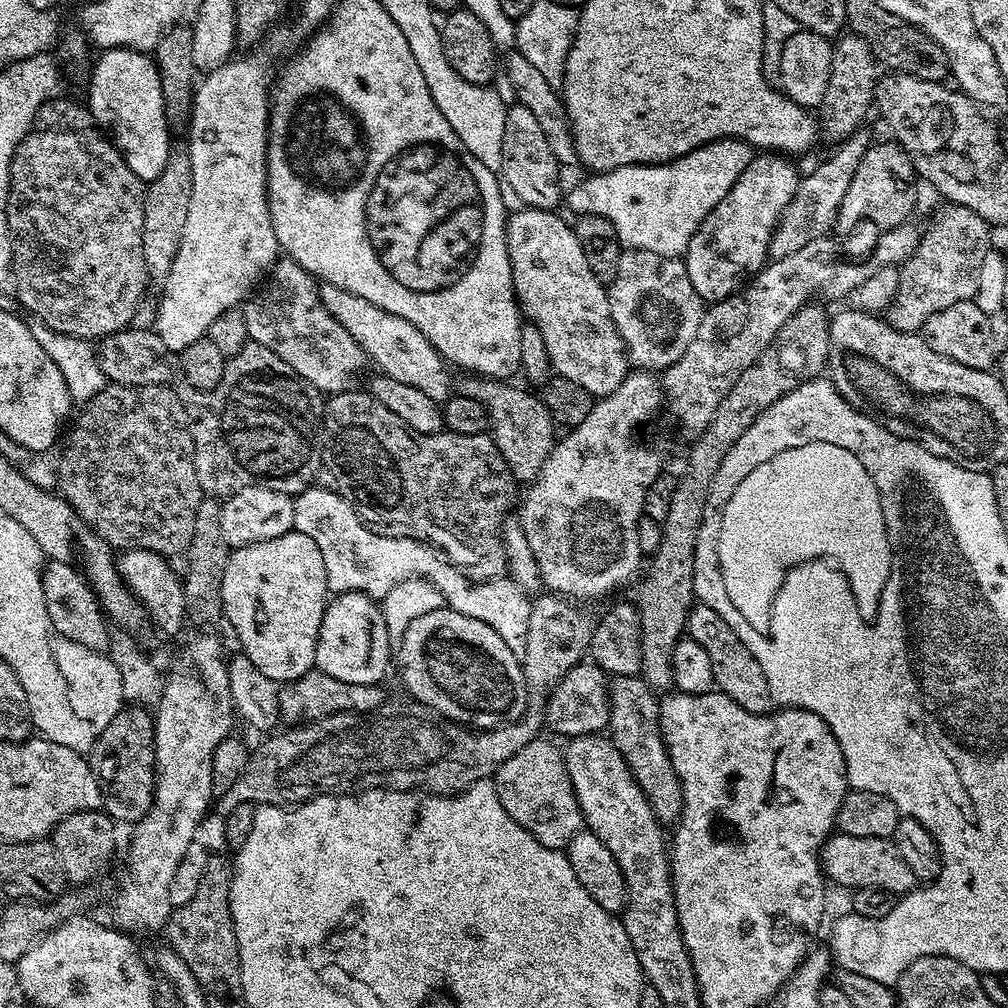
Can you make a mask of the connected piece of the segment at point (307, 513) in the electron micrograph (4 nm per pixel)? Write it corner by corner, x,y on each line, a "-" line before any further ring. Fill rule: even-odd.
310,486
295,497
294,528
295,531
314,538
318,550
322,550
322,562
326,562
329,593
361,592
377,602
382,601
385,624
391,639
396,642
404,637
406,626
410,626
414,618
422,614
430,614
430,610
438,610
447,605
458,614
466,614
470,618
478,618
478,622
486,622
486,626
497,632
502,642
506,642
506,646
510,646
510,650
516,656
522,658
526,654
526,630
530,626
532,600
523,588
519,588
508,578
473,580
467,571
461,570
423,540
378,534
367,524
362,523
359,514
353,510
352,503
345,496
341,496
331,487
328,487
329,489
316,487

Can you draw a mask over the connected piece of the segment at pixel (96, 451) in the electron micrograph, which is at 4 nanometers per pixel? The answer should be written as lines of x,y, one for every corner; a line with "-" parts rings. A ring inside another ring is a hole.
109,383
97,394
95,398
83,405
84,413
76,420
72,433
68,436
68,445
64,448
64,457
58,460
58,488
65,500
75,509
77,517
88,525
103,540
116,550
126,548
141,548
154,550
159,556
175,558
183,557
191,546
194,535
194,520
198,513
198,506
202,499
198,474
194,466
194,442
192,441
192,428
188,424
188,415
184,403
173,388
165,384
114,384

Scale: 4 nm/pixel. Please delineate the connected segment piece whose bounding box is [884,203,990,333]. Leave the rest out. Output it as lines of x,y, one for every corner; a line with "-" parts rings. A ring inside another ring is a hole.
949,203
944,207
948,208
941,210
940,217
928,229
926,227
923,229
918,246
911,258
899,265
900,304
891,303
884,314
885,320
894,329
919,333
931,314
954,306
954,302
966,302
973,299
978,290
978,273
982,271
982,258
986,258
986,254
990,251
990,244
988,244
990,225
974,210
961,204

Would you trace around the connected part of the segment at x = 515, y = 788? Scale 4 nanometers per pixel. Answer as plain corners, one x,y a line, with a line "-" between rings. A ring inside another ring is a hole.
544,738
531,740
525,748
518,750
518,754
506,758
506,762
502,762
502,766
496,769
494,779
498,798
502,802
506,814
510,814
510,818
514,818
514,822
521,824
530,835
536,837
537,842
544,844
547,848
567,849
568,843
585,827
580,803
574,794
570,774
564,765
564,753
559,747
556,749
554,745
547,744

